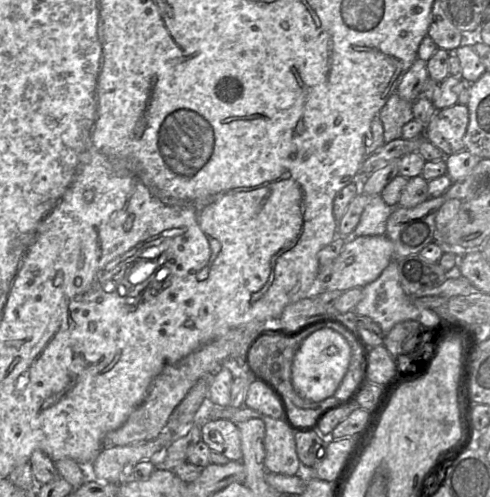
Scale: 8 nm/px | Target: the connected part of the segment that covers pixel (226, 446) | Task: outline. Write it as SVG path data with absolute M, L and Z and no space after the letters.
M215 419L205 422L201 425L201 438L212 451L223 454L231 461L241 461L242 450L240 443L240 432L237 423L232 422L229 419Z

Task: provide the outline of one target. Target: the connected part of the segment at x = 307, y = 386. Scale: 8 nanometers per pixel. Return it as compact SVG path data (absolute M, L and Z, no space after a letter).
M324 328L307 335L293 357L291 370L293 387L305 400L321 402L329 399L342 382L350 360L350 344L338 331Z

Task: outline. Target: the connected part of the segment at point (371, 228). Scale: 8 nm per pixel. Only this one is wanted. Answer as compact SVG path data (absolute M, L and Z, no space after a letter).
M381 195L370 198L353 236L381 236L386 233L386 223L395 207L389 206Z

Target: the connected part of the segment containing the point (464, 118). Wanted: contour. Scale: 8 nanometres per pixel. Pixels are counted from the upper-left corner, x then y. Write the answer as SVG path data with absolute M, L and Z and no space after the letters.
M456 103L437 110L426 124L424 136L438 147L445 156L465 149L464 135L469 122L467 105Z

